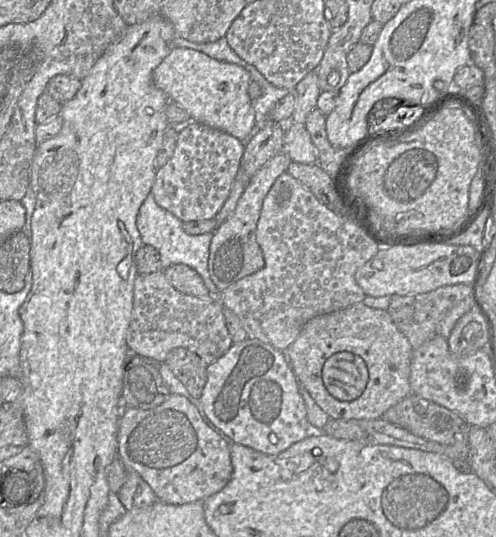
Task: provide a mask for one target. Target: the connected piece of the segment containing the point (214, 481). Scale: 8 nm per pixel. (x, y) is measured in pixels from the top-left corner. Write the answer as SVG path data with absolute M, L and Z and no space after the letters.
M170 394L167 400L152 409L126 408L119 418L117 442L125 469L137 472L158 500L167 504L204 500L223 489L232 474L230 444L203 421L198 409L188 399L178 394Z

